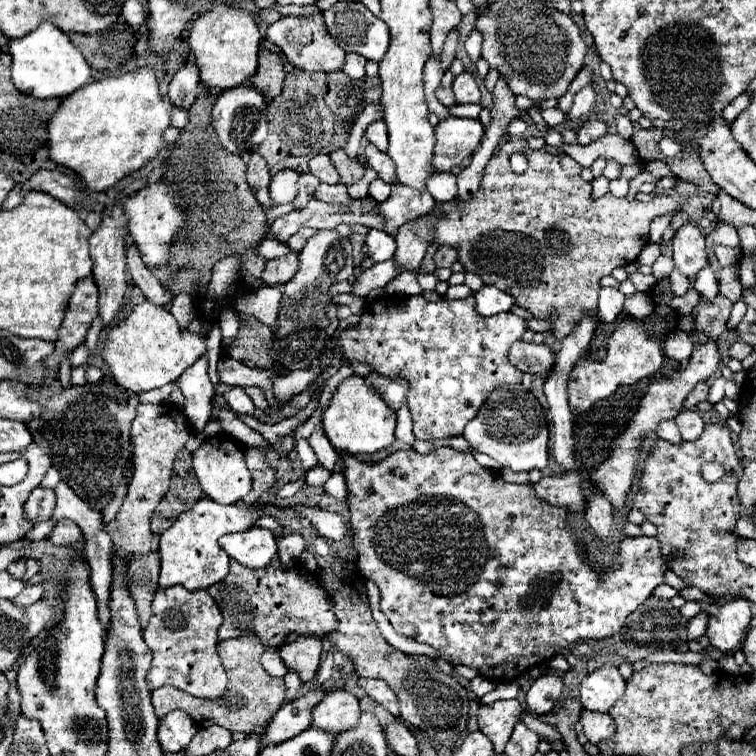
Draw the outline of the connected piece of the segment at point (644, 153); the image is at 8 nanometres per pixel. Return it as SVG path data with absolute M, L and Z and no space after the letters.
M634 124L634 136L632 142L638 150L640 160L650 162L650 160L658 160L660 158L660 148L658 148L658 140L664 136L662 130L652 128L652 130L644 130L640 124Z

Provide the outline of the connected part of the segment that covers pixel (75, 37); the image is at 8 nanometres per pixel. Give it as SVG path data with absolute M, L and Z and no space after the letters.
M116 22L112 28L92 36L76 32L68 36L94 70L116 70L134 56L134 46L138 42L134 28L126 22Z

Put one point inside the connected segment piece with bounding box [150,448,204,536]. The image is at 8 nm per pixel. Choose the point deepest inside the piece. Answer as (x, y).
(184, 492)

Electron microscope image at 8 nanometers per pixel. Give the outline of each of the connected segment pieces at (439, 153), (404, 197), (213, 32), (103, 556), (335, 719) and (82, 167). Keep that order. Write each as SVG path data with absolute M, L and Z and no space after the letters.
M450 116L442 120L434 132L436 146L432 164L438 172L450 172L454 166L460 166L466 156L474 154L474 150L480 146L484 128L478 120Z
M394 184L390 198L380 206L380 212L386 216L386 232L394 236L404 222L428 214L434 204L436 202L428 192L418 192L408 186Z
M218 4L210 12L204 12L198 16L198 20L192 24L188 44L194 52L196 64L200 68L200 80L202 84L210 86L212 90L226 90L232 86L238 86L246 82L256 72L256 60L260 50L260 30L254 20L254 16L240 8L230 4Z
M60 482L56 486L56 508L54 508L54 514L50 520L46 522L40 522L34 526L34 530L30 530L30 534L26 534L23 539L28 541L39 541L42 538L46 538L50 534L50 528L54 528L54 524L60 522L60 516L64 520L72 520L76 522L82 532L84 532L84 538L86 538L86 562L90 566L90 586L96 594L96 602L98 602L98 620L100 624L104 626L104 630L108 632L110 630L110 588L112 588L112 540L102 524L102 514L92 510L84 500L80 500L74 490L70 490L70 486L66 482Z
M336 690L328 692L324 700L314 706L312 710L312 726L318 726L320 730L342 734L346 730L352 730L360 722L360 706L358 698L352 692Z
M152 66L96 80L66 96L50 118L50 158L80 174L88 190L106 190L156 158L168 144L164 130L170 128L174 108L168 98L160 98L160 84Z

